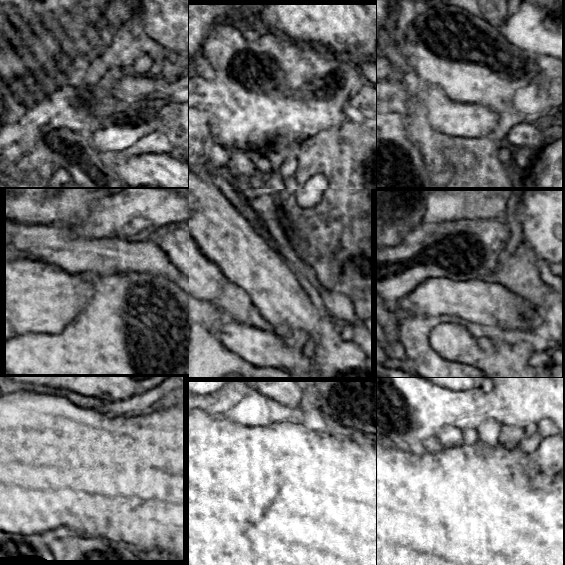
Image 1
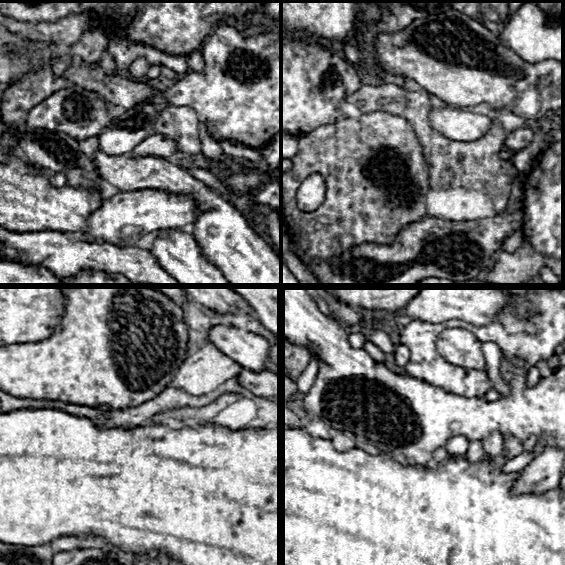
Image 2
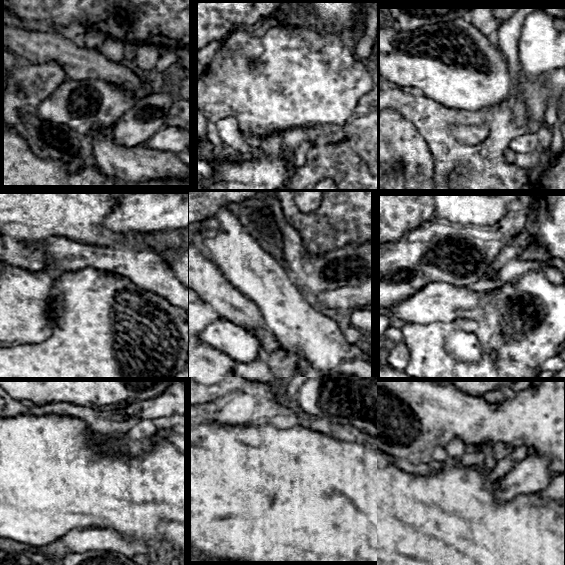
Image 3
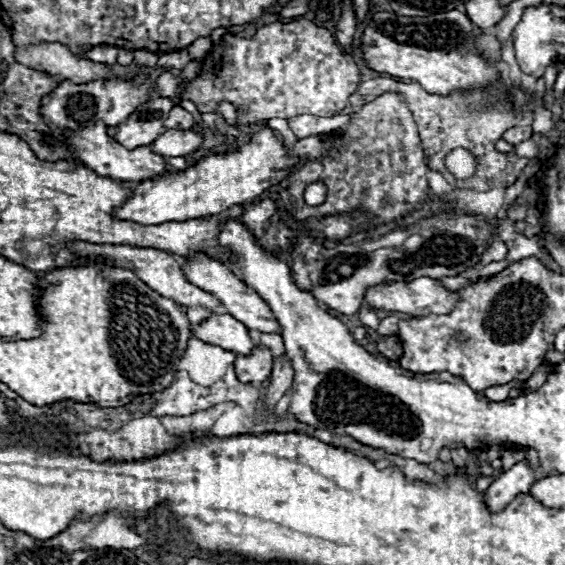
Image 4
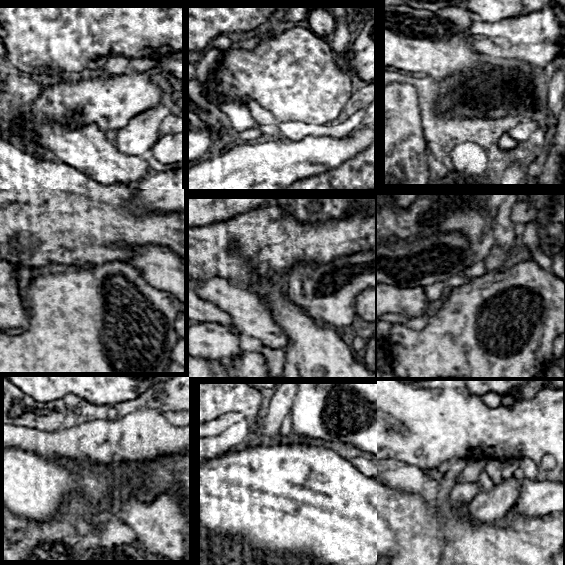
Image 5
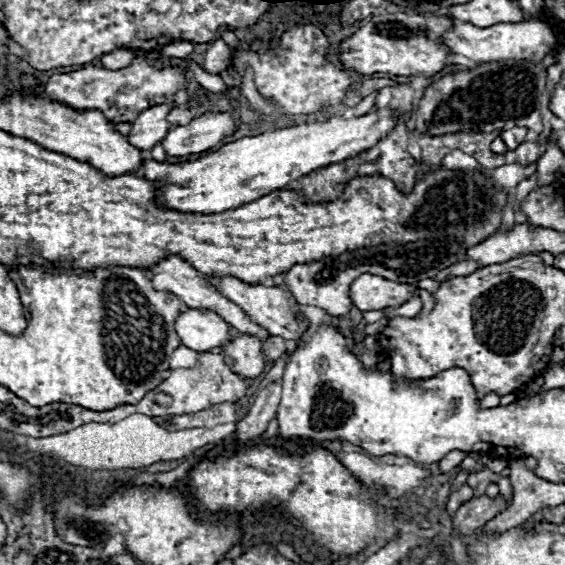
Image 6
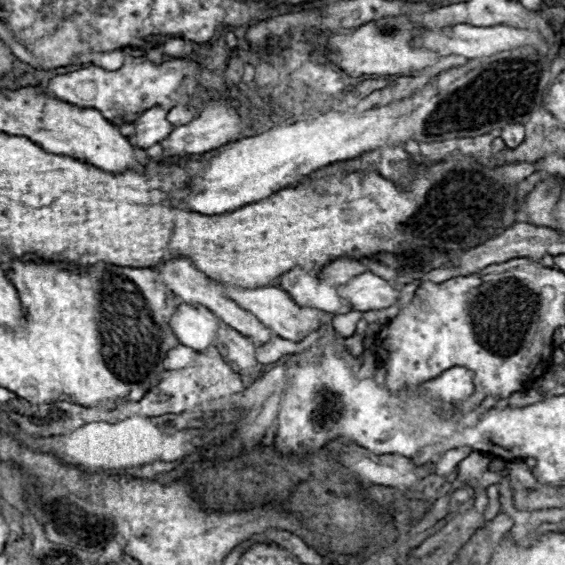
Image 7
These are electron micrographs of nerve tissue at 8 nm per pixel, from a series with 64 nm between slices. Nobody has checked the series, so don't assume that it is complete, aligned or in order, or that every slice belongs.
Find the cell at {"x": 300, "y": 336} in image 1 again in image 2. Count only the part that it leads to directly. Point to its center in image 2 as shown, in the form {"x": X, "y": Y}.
{"x": 296, "y": 358}

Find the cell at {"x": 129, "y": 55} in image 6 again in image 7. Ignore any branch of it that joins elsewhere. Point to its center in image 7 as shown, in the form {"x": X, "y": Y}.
{"x": 111, "y": 61}

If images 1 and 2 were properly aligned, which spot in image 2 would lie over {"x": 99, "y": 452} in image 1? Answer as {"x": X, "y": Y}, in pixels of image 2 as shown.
{"x": 99, "y": 463}

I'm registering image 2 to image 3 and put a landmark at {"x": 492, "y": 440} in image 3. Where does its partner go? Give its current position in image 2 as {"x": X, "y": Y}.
{"x": 496, "y": 443}

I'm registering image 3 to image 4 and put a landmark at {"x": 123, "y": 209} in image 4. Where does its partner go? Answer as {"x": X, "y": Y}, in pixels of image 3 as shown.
{"x": 123, "y": 214}

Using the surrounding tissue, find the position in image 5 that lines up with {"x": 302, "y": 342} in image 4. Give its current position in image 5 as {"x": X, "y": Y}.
{"x": 300, "y": 352}

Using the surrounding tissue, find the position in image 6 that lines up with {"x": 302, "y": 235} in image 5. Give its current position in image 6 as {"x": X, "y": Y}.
{"x": 304, "y": 225}

